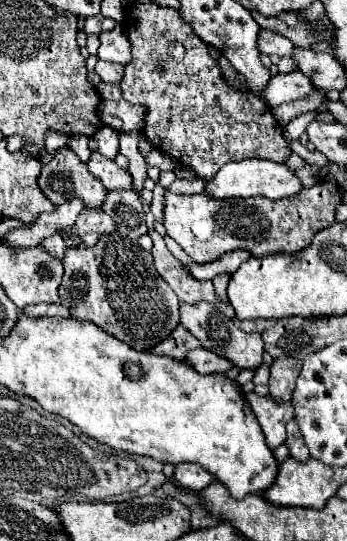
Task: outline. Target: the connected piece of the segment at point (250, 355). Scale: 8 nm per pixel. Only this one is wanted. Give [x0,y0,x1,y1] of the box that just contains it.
[179,274,263,368]

